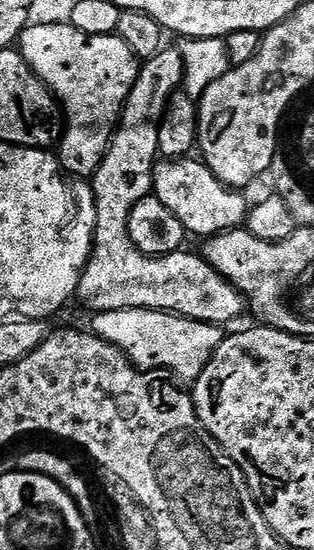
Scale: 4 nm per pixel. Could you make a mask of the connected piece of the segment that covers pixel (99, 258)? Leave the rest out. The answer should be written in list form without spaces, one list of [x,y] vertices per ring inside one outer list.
[[[164,46],[155,57],[146,60],[140,66],[139,76],[125,101],[123,113],[111,137],[111,144],[90,180],[89,189],[95,195],[95,236],[91,242],[91,256],[88,257],[85,269],[79,277],[77,299],[80,299],[91,313],[143,307],[147,311],[166,311],[202,323],[228,325],[227,323],[233,322],[242,311],[245,311],[243,294],[206,263],[202,254],[146,255],[135,248],[129,237],[129,213],[133,205],[137,205],[137,201],[141,201],[153,191],[153,172],[160,158],[157,133],[159,123],[163,120],[163,110],[166,109],[171,96],[182,86],[183,58],[174,46]]]

